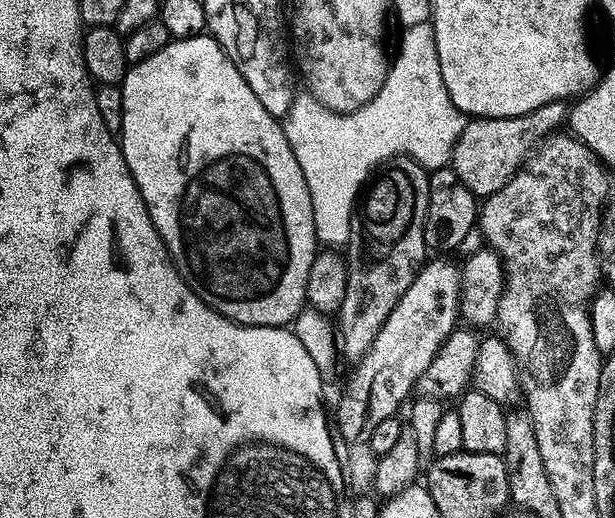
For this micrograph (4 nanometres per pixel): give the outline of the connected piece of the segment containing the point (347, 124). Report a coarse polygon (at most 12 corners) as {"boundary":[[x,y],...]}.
{"boundary":[[431,23],[404,28],[370,102],[304,90],[282,120],[317,241],[354,234],[377,169],[445,167],[466,123]]}

